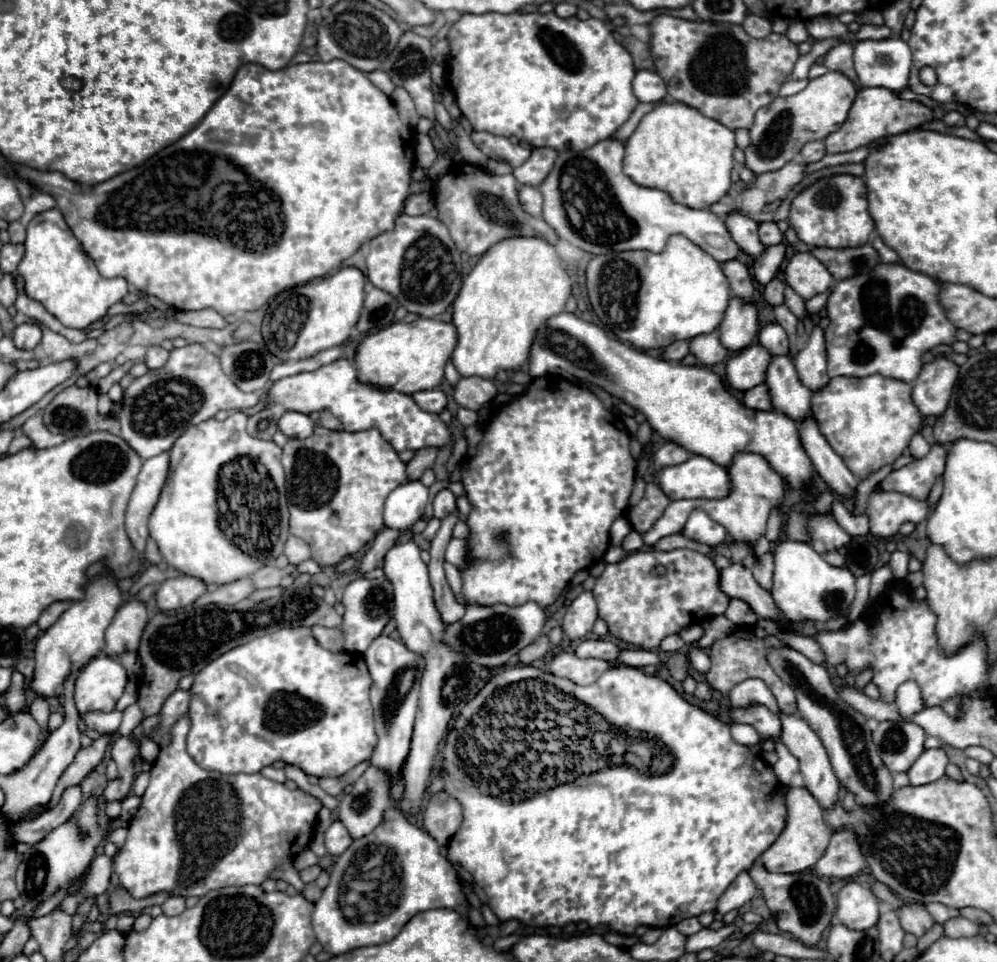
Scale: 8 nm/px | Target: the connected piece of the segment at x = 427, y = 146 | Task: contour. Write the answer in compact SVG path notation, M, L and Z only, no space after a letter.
M416 134L416 164L420 168L430 168L432 162L436 160L436 150L430 142L430 136L428 134Z

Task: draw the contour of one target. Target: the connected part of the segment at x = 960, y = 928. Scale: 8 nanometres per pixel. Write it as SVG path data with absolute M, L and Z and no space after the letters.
M956 916L958 920L950 918L946 924L944 924L944 936L946 938L962 938L962 936L974 936L978 934L978 924L962 918L962 916Z

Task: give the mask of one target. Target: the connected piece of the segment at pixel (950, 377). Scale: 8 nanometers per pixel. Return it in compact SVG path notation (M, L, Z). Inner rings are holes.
M938 356L924 364L912 384L912 400L924 416L940 416L950 400L954 382L958 378L958 364L946 356Z

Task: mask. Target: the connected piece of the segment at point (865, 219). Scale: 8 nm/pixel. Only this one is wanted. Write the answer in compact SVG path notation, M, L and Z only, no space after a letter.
M832 176L818 180L808 190L798 194L790 208L790 224L798 238L810 248L848 248L862 246L874 228L868 214L866 186L856 176Z

